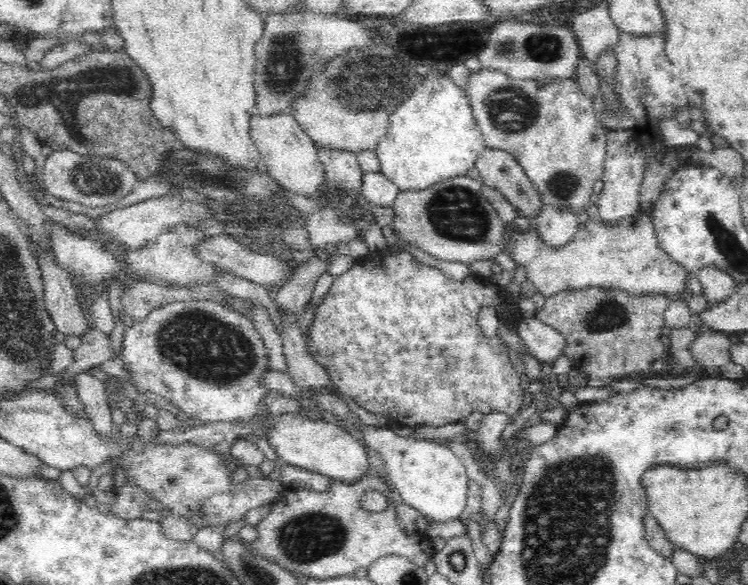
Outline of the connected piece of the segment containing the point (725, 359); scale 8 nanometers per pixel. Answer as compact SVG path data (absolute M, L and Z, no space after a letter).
M705 327L697 338L688 345L688 351L694 355L697 366L722 367L730 361L732 343L723 333Z

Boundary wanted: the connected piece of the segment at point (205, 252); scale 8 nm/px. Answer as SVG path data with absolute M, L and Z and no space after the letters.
M220 234L206 240L206 242L202 242L198 246L198 253L200 253L202 259L222 267L222 270L225 272L232 273L240 278L245 278L268 290L270 288L275 288L275 290L279 289L288 282L293 274L293 270L286 260L276 255L250 252L243 244L238 243L232 235Z

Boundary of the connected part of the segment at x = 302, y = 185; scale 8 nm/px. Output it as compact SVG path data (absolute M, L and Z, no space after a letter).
M292 113L270 116L253 115L251 137L266 173L283 189L310 198L325 184L326 171L320 162L317 146Z

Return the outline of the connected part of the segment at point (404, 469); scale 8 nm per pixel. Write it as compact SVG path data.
M352 423L352 428L362 432L365 444L383 457L391 484L399 492L404 504L415 508L433 524L458 525L466 508L469 478L464 464L446 444L425 440L416 442L399 436L387 426Z

